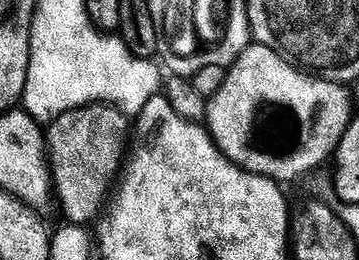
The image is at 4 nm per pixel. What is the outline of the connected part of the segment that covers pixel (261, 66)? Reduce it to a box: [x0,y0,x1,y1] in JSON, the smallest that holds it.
[205,43,328,183]

